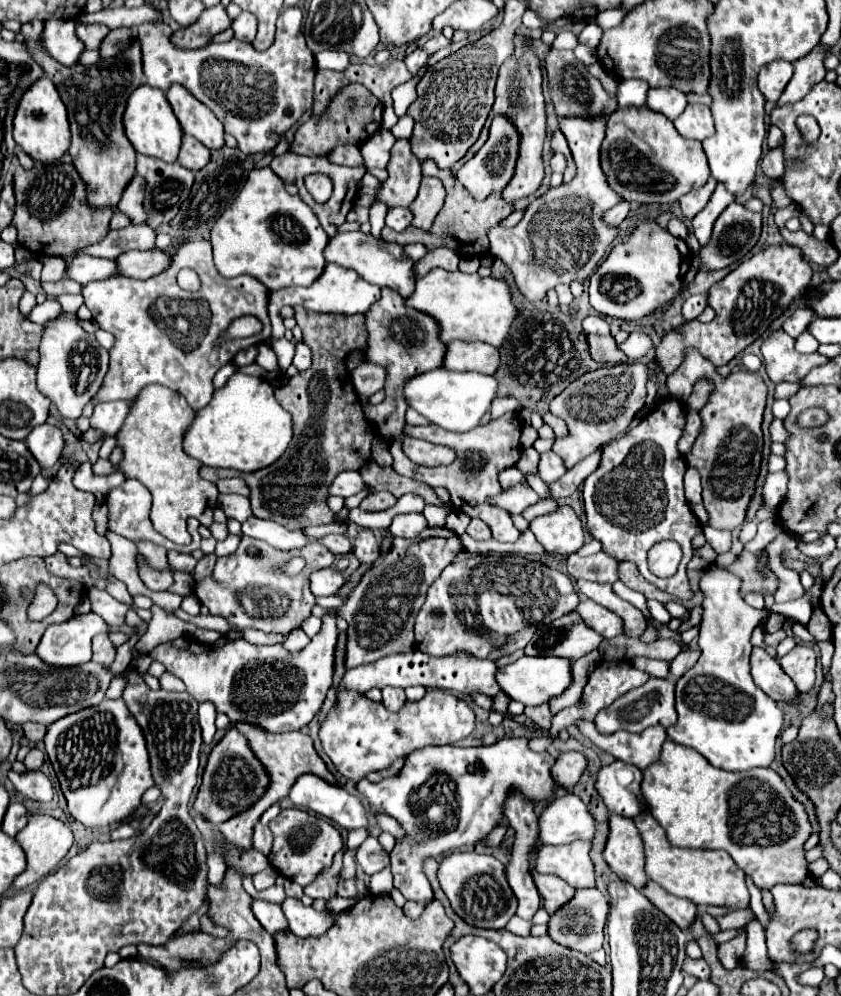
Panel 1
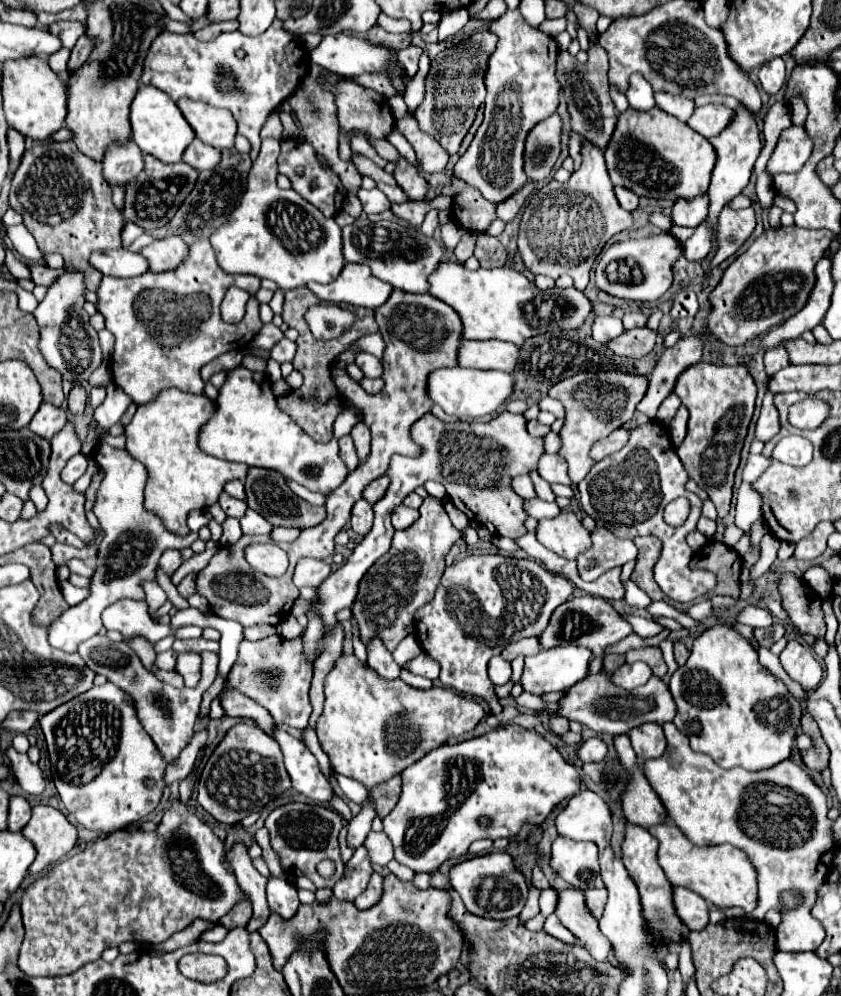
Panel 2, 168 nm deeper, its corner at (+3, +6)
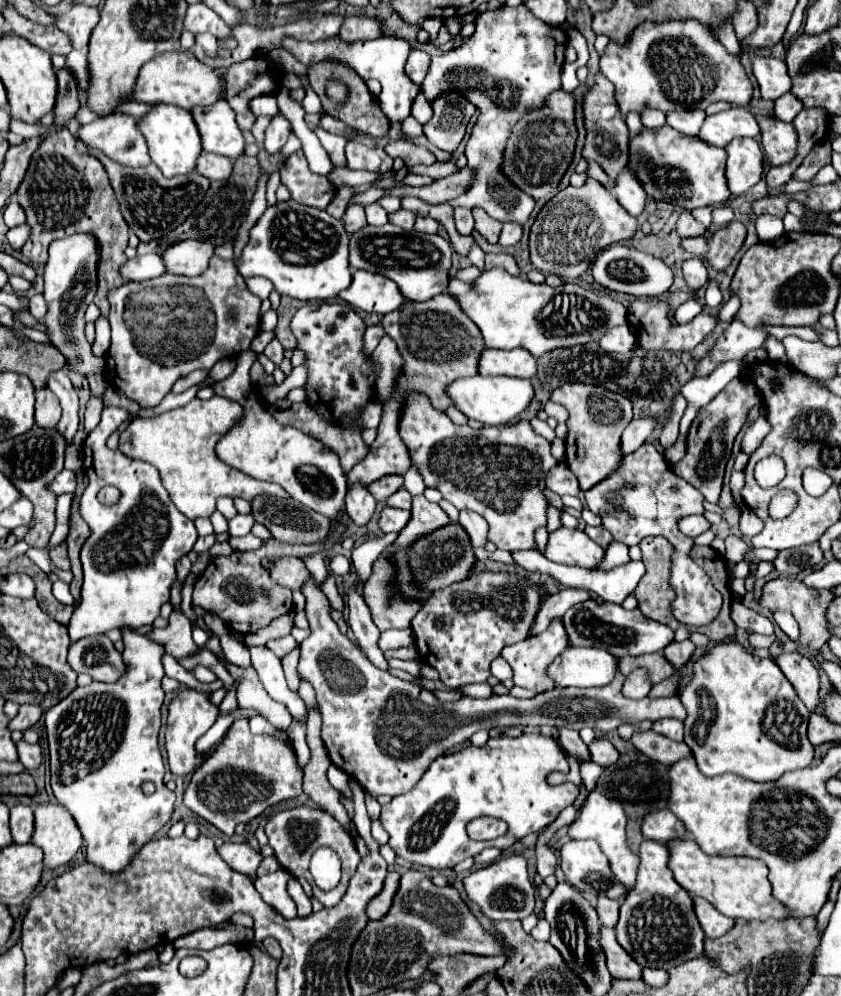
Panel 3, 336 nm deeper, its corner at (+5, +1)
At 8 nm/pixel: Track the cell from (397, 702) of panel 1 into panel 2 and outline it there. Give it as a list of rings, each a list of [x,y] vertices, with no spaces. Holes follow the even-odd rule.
[[[373,641],[373,643],[369,645],[367,655],[369,655],[367,665],[369,665],[381,679],[387,679],[387,681],[399,679],[399,675],[401,675],[401,667],[393,661],[391,653],[389,653],[387,649],[383,649],[381,641]]]

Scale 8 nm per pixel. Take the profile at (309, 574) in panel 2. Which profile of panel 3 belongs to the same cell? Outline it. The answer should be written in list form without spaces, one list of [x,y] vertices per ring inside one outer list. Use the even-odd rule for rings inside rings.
[[[283,556],[277,560],[263,558],[261,566],[269,572],[273,582],[277,582],[289,590],[299,590],[301,582],[305,582],[305,574],[309,574],[305,570],[305,564],[293,556]]]

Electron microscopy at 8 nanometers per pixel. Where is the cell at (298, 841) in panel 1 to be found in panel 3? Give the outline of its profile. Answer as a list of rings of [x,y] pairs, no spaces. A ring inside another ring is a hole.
[[[297,806],[297,808],[283,810],[283,812],[275,814],[267,822],[265,832],[269,836],[269,846],[275,850],[275,856],[279,858],[279,864],[285,870],[291,870],[291,874],[303,876],[309,882],[313,882],[311,872],[309,872],[309,858],[311,858],[311,852],[315,850],[315,846],[329,846],[329,848],[333,848],[339,854],[341,862],[343,862],[343,878],[341,878],[339,886],[329,890],[329,892],[323,892],[315,884],[311,884],[311,886],[313,886],[313,896],[325,908],[333,908],[343,898],[343,894],[347,890],[347,884],[353,878],[353,874],[355,874],[355,870],[357,870],[359,862],[361,862],[361,856],[359,856],[359,852],[355,848],[355,842],[353,842],[351,834],[347,830],[343,830],[343,826],[331,814],[327,814],[325,810],[319,810],[319,808],[311,808],[311,806]]]

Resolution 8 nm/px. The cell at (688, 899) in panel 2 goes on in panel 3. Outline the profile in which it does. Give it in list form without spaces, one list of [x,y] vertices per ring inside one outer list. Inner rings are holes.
[[[695,896],[695,910],[697,910],[697,918],[707,934],[707,938],[719,938],[723,934],[727,934],[733,926],[735,926],[735,920],[729,918],[729,916],[723,916],[713,904],[709,904],[707,900]]]

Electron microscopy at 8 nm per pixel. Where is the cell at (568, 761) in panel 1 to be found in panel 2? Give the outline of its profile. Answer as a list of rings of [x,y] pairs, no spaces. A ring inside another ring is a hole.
[[[597,737],[583,741],[577,749],[577,759],[581,763],[597,763],[597,761],[603,761],[605,755],[607,755],[607,745]]]

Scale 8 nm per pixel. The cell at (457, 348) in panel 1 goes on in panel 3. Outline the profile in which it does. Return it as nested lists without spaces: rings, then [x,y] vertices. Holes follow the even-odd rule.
[[[487,348],[481,354],[479,374],[481,376],[515,376],[515,378],[533,378],[537,372],[537,358],[525,348],[515,350],[491,350]]]

